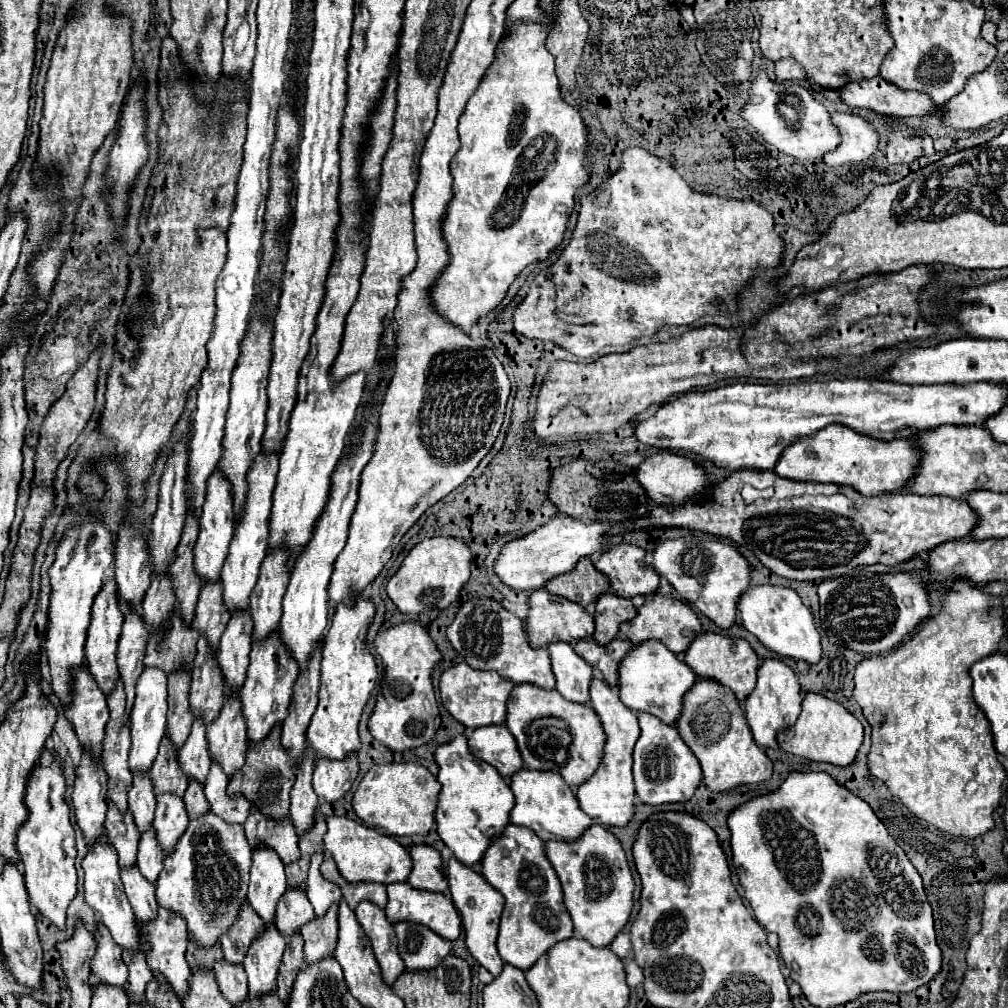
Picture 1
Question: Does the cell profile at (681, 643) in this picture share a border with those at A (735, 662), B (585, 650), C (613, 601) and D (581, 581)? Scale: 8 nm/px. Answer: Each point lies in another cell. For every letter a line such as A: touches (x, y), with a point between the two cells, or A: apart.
A: touches (692, 641)
B: touches (626, 639)
C: touches (627, 621)
D: apart

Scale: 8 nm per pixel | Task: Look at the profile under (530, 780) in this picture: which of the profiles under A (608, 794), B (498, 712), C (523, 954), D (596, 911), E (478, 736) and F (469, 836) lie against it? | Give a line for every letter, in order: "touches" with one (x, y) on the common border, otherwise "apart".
A: touches (580, 806)
B: apart
C: touches (530, 829)
D: touches (569, 841)
E: touches (516, 772)
F: touches (513, 800)

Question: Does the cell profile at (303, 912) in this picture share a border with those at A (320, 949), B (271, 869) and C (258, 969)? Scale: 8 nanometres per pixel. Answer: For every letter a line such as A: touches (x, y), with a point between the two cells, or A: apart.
A: touches (306, 922)
B: touches (279, 901)
C: touches (278, 929)

